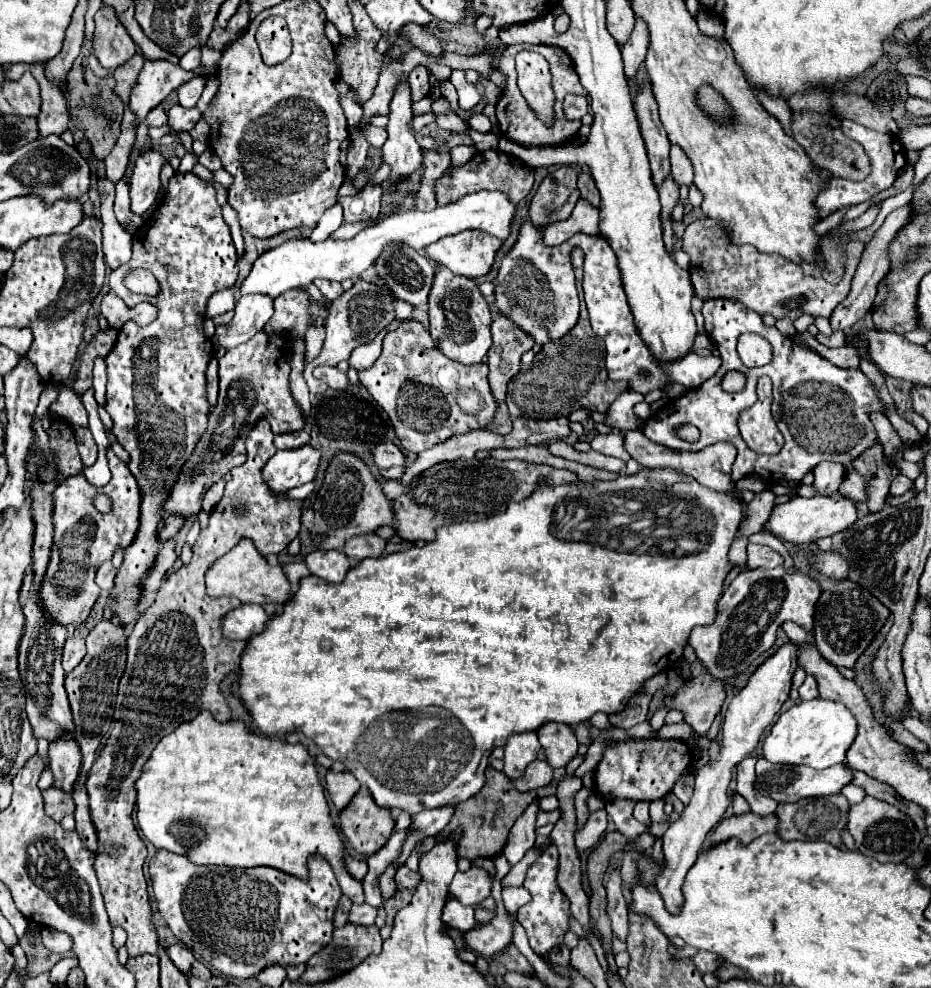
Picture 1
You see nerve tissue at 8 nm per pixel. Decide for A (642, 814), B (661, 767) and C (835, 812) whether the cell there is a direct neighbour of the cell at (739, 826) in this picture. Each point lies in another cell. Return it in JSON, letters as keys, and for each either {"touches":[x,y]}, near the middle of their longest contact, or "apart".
{"A":"apart","B":"apart","C":{"touches":[777,821]}}

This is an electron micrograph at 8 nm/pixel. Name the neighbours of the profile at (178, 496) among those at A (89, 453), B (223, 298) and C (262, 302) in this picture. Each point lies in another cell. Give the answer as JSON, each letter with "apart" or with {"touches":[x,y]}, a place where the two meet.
{"A":"apart","B":"apart","C":{"touches":[258,332]}}

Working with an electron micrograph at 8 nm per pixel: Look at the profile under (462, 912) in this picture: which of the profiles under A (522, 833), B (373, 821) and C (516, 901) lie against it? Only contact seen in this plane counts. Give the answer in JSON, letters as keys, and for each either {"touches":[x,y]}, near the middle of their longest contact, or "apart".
{"A":"apart","B":"apart","C":"apart"}

